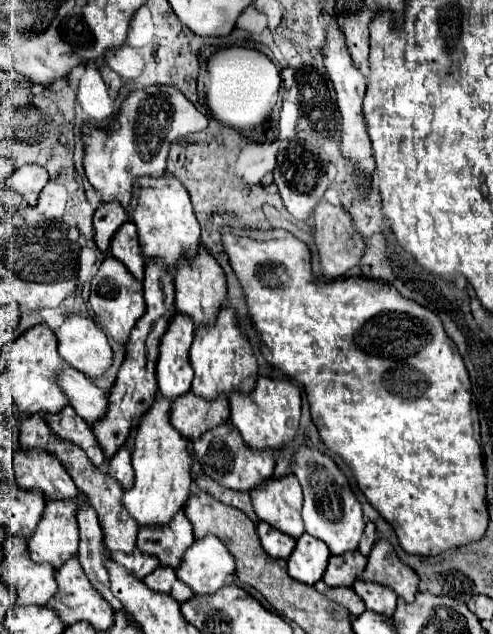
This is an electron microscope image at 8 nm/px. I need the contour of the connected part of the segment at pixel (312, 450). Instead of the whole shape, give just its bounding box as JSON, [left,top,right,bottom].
[291,444,365,554]

